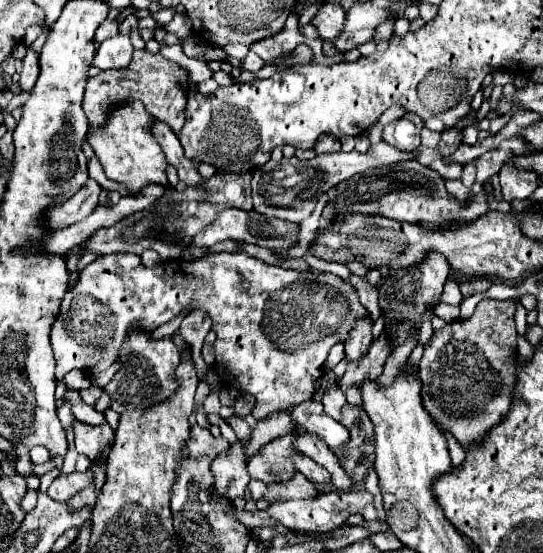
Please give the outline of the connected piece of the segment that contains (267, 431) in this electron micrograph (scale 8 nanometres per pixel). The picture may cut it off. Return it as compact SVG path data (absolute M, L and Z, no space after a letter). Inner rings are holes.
M289 411L283 413L271 413L269 417L265 417L263 421L259 421L259 425L253 429L251 435L251 443L247 447L247 455L253 457L253 453L257 453L257 449L265 443L269 443L275 437L281 437L283 433L289 433L295 427L295 423L289 417Z

